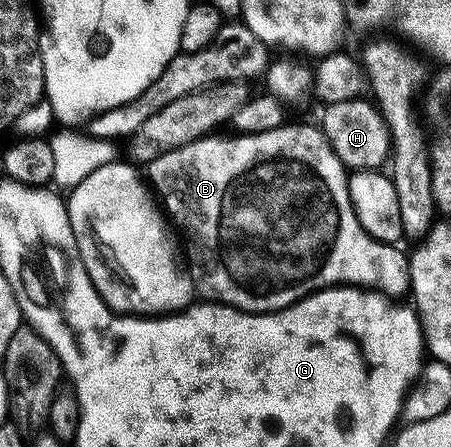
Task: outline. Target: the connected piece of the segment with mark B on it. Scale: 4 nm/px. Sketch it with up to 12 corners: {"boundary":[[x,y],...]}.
{"boundary":[[316,125],[148,163],[194,291],[410,293]]}

